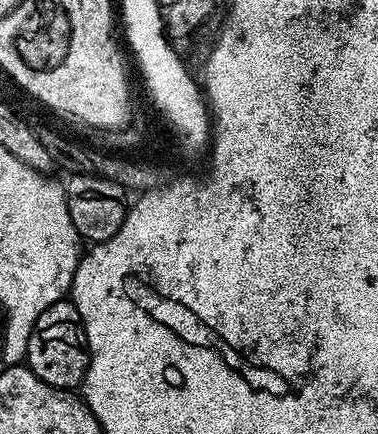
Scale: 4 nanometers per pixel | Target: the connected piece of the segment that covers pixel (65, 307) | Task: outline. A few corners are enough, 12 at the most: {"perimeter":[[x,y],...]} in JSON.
{"perimeter":[[74,302],[37,317],[26,366],[51,387],[75,389],[91,363]]}

